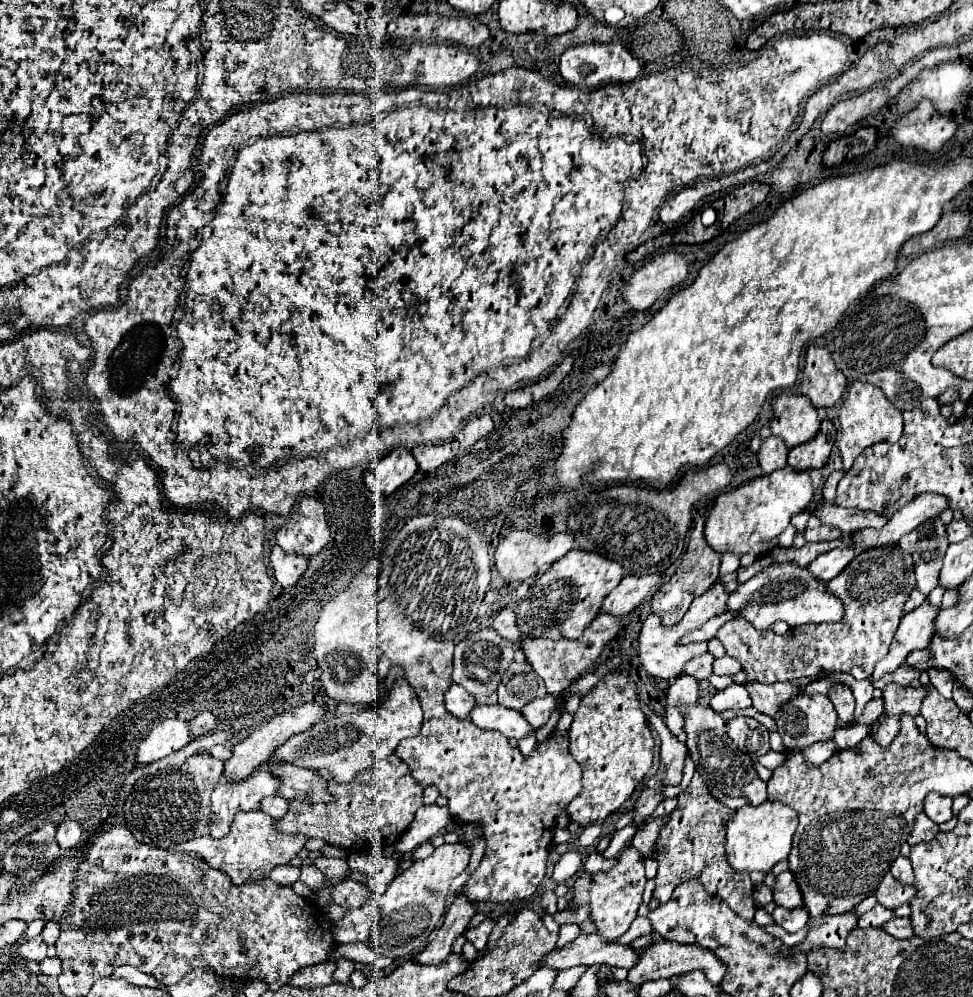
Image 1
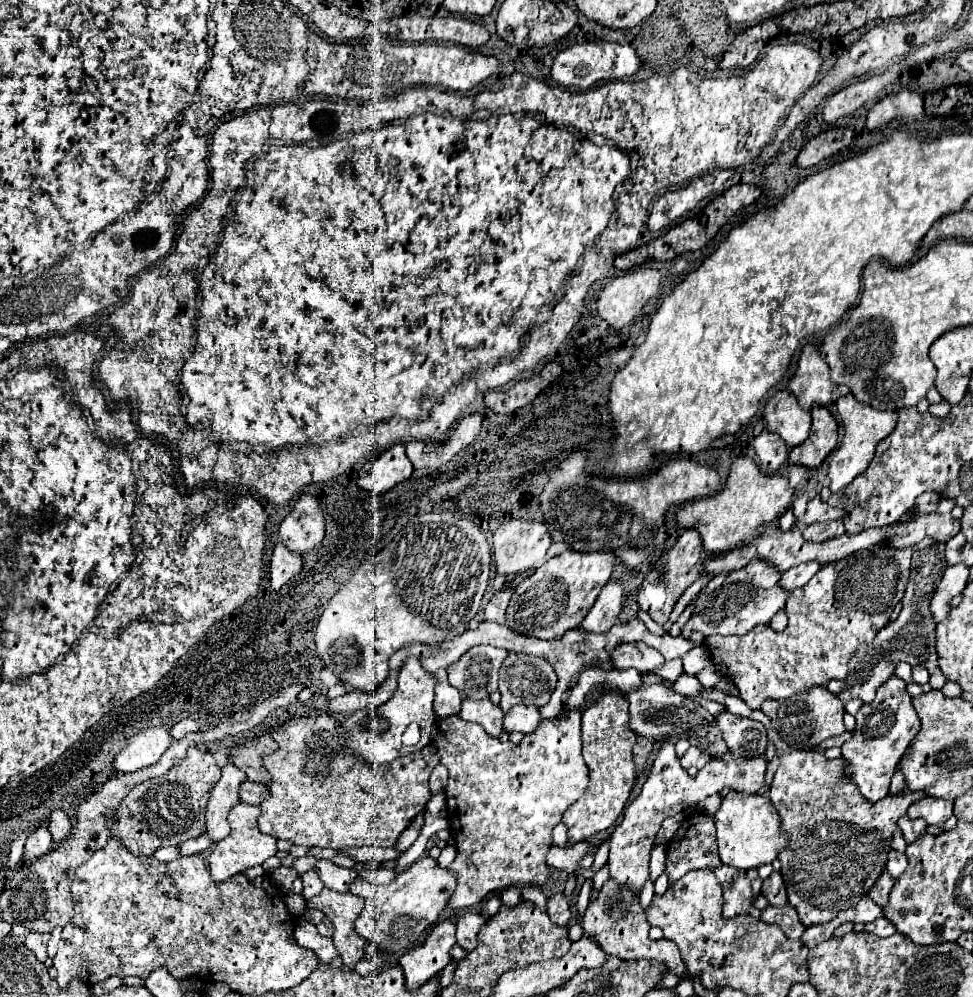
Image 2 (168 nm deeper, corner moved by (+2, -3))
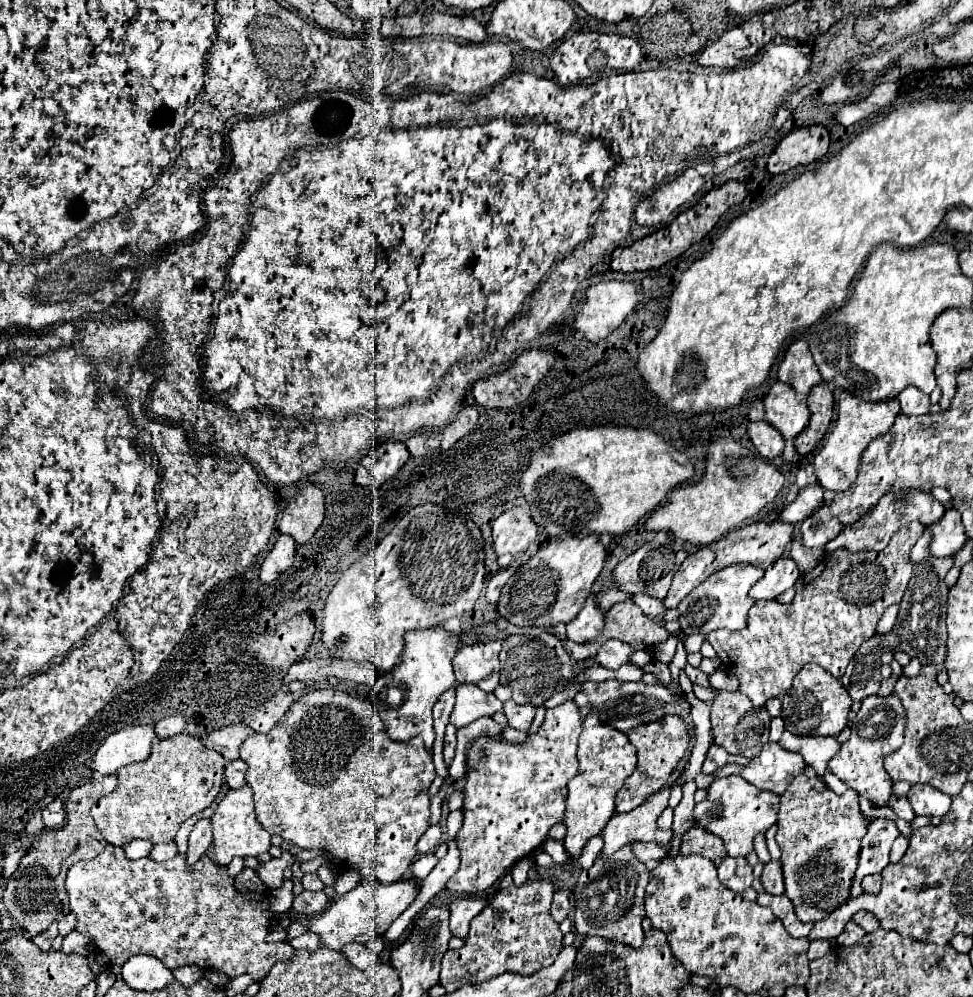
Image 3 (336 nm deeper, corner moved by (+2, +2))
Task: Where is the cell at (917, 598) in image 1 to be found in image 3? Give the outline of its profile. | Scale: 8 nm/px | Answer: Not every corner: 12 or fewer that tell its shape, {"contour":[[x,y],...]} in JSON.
{"contour":[[899,605],[888,607],[876,627],[885,635],[895,624]]}

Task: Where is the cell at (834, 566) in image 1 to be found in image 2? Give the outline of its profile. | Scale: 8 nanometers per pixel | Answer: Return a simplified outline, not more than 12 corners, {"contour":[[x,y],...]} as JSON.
{"contour":[[815,562],[783,572],[777,584],[783,590],[805,586],[821,564]]}

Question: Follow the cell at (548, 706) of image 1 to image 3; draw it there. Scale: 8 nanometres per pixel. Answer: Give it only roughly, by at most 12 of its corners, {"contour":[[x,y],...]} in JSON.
{"contour":[[509,699],[503,703],[509,727],[527,733],[535,707]]}

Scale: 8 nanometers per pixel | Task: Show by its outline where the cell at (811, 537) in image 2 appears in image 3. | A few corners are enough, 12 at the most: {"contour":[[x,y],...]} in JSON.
{"contour":[[825,505],[801,523],[803,545],[823,547],[843,525]]}

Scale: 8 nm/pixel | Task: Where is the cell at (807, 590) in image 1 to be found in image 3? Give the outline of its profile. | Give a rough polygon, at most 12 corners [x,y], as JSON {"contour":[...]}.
{"contour":[[731,565],[679,603],[687,635],[743,629],[757,565]]}

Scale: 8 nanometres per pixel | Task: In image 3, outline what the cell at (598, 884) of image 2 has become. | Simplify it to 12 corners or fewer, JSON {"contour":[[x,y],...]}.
{"contour":[[631,843],[635,859],[647,863],[663,859],[665,849],[657,843]]}

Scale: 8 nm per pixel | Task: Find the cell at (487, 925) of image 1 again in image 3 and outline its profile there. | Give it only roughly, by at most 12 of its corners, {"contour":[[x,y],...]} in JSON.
{"contour":[[481,895],[451,901],[451,933],[465,937],[485,907]]}

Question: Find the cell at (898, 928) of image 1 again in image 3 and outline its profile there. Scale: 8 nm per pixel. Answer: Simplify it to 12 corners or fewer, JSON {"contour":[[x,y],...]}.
{"contour":[[857,911],[853,921],[867,933],[879,929],[879,919],[869,911]]}

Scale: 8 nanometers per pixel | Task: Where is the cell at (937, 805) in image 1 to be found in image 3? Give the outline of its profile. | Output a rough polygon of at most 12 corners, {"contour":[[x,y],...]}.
{"contour":[[931,785],[907,795],[915,815],[945,817],[951,797]]}

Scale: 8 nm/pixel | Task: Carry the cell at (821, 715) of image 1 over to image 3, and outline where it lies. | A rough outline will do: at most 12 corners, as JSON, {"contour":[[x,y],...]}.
{"contour":[[807,663],[781,699],[795,735],[837,737],[851,697],[839,679]]}

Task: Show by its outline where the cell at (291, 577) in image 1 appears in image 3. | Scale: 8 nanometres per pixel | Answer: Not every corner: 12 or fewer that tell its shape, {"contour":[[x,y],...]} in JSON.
{"contour":[[281,535],[261,567],[291,567],[295,541]]}

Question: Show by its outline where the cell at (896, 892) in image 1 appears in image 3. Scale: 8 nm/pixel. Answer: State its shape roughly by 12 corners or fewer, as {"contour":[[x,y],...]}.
{"contour":[[867,875],[861,881],[865,893],[881,891],[881,875]]}

